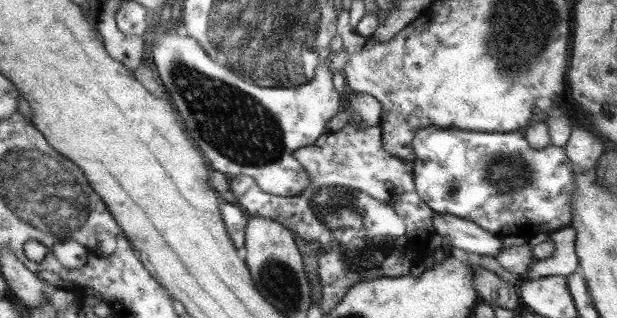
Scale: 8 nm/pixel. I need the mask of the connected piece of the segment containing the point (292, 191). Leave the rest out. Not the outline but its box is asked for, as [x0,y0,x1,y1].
[151,30,343,197]

